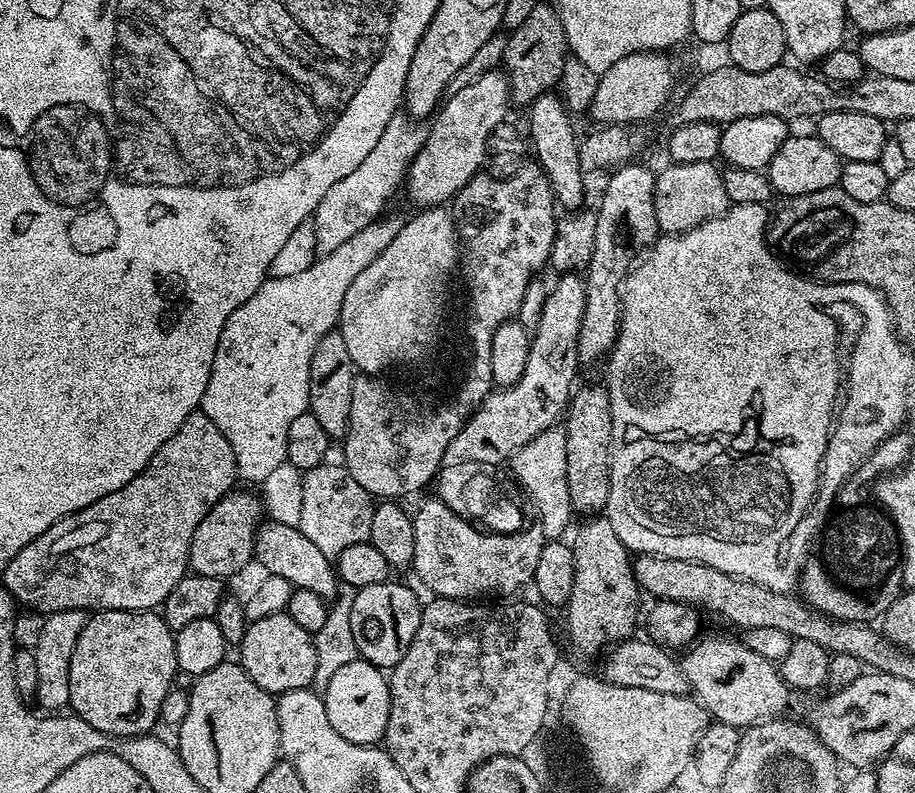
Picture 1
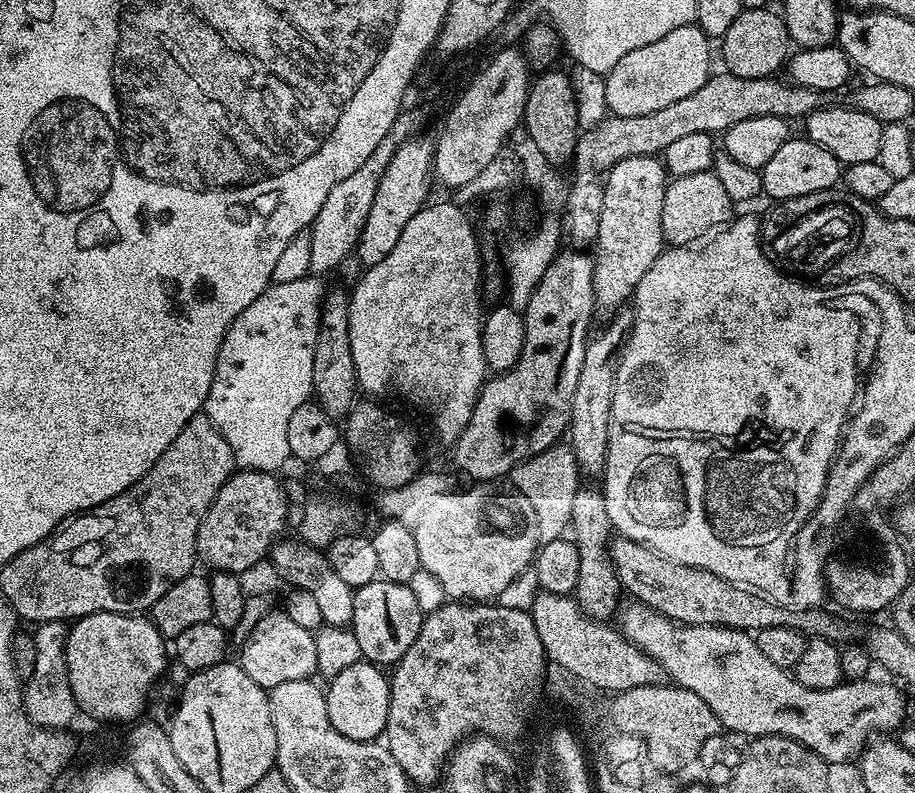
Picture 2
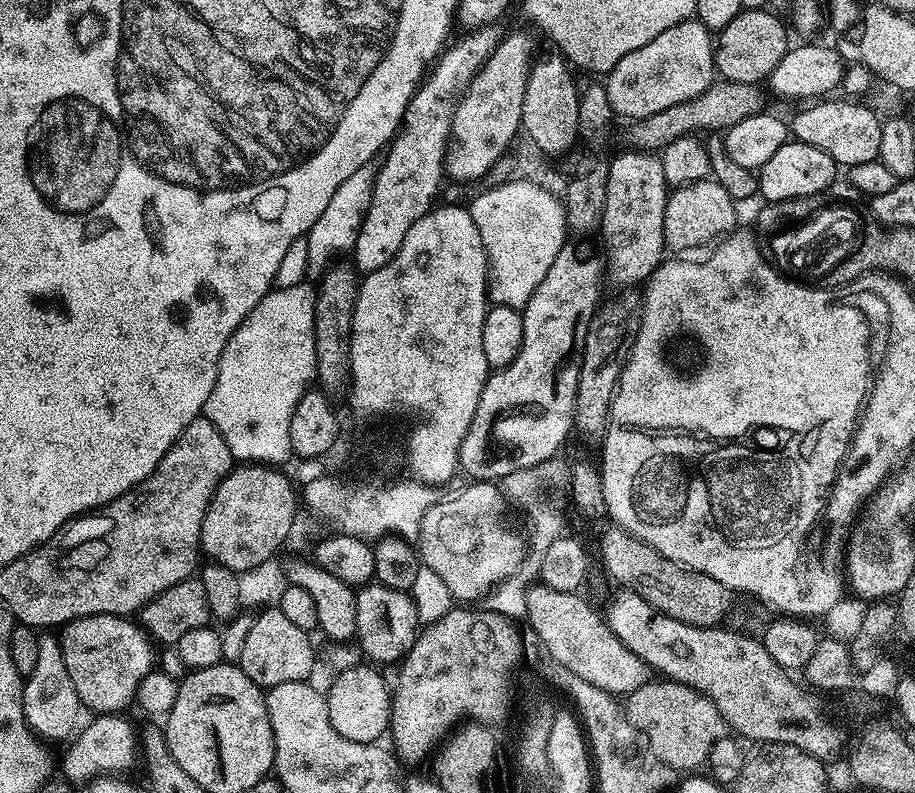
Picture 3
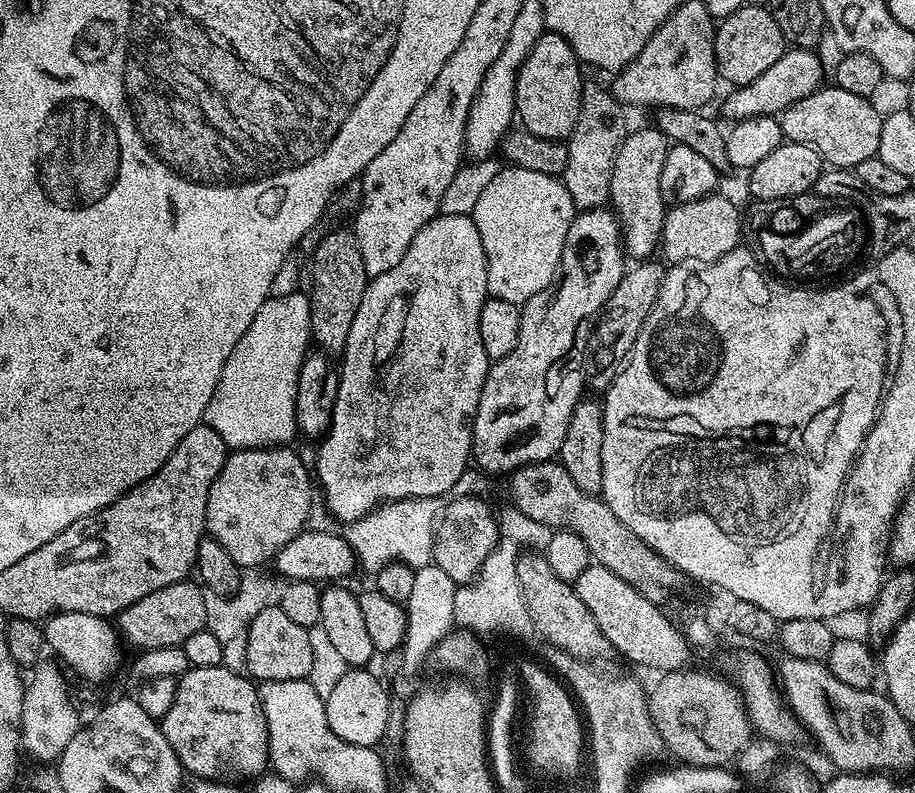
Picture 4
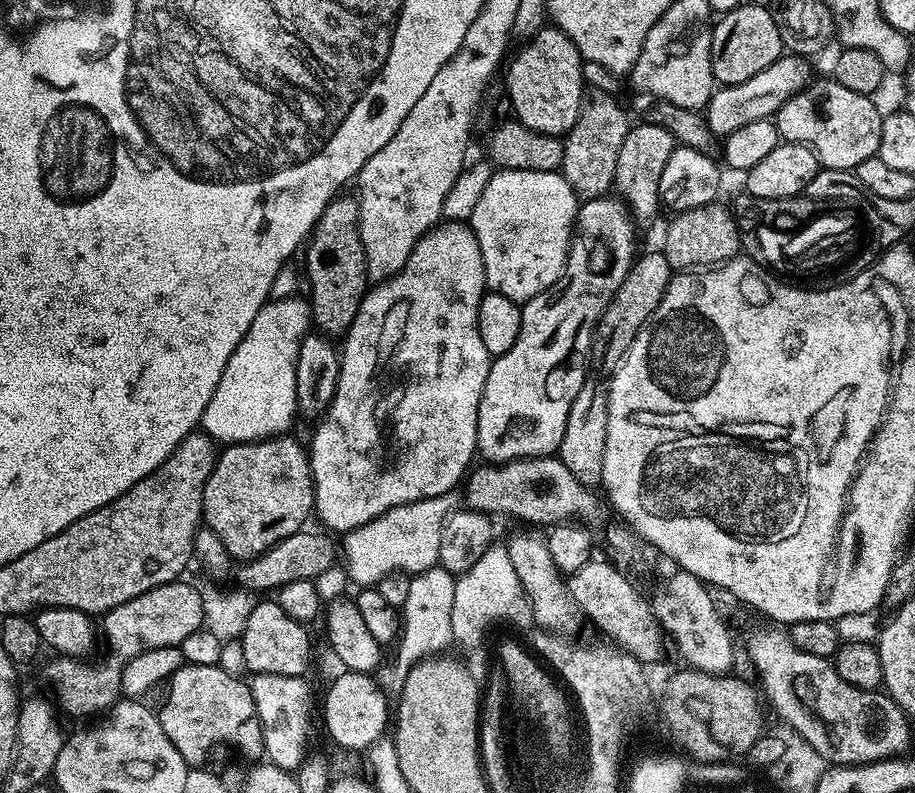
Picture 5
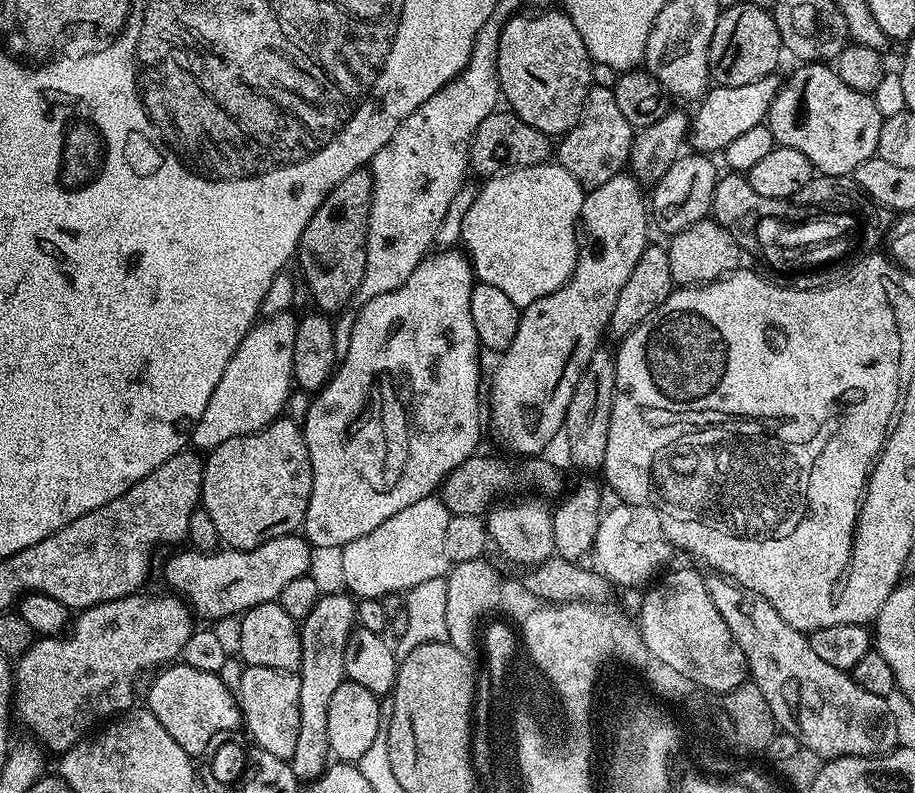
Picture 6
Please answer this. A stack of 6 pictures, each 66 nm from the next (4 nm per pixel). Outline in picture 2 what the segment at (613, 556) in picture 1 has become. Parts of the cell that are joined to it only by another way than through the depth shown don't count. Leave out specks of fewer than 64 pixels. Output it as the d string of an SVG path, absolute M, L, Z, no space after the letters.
M580 486L577 489L574 494L574 510L570 528L573 533L576 531L574 543L580 561L574 599L584 609L584 615L592 617L593 620L607 621L615 617L621 607L622 587L612 565L610 541L613 539L614 529L610 522L610 514L606 510L603 491L597 487L594 489L586 488L586 486Z

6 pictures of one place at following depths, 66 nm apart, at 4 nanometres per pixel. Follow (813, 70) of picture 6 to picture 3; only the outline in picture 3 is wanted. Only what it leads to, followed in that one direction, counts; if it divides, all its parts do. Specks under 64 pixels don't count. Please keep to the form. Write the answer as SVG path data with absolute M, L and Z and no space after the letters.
M820 98L809 103L793 120L790 120L790 132L795 139L801 140L804 144L818 146L818 150L826 150L830 158L836 160L837 165L847 166L858 162L870 162L880 155L880 143L882 142L882 120L876 113L872 112L867 103L857 102L852 98Z

